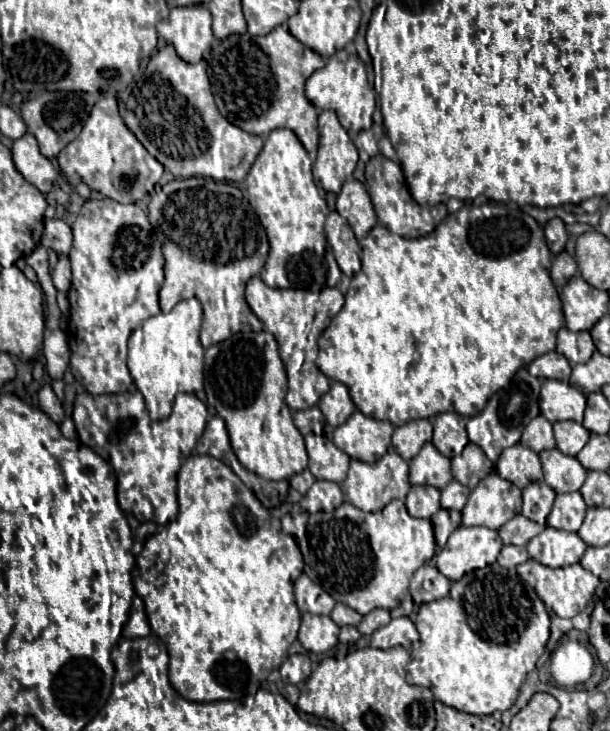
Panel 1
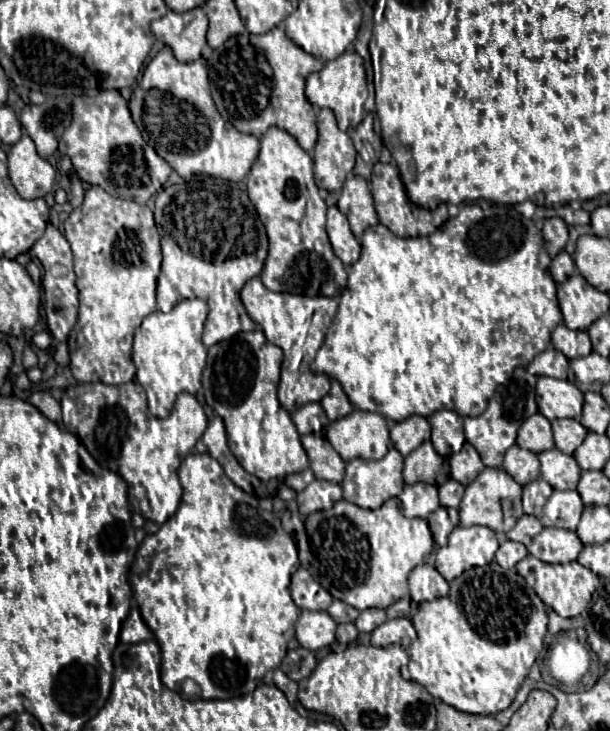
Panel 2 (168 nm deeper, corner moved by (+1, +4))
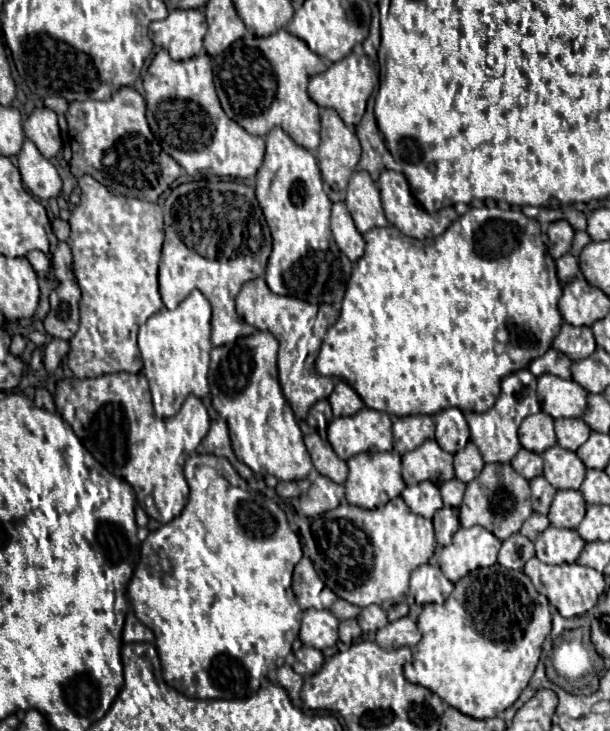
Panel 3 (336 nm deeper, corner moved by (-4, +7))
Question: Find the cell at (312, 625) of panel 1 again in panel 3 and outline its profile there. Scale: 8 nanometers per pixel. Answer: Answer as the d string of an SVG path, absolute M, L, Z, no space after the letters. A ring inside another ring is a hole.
M306 610L302 616L302 628L300 628L300 640L304 646L312 646L318 650L324 650L328 646L334 646L338 640L338 620L332 616L330 610Z

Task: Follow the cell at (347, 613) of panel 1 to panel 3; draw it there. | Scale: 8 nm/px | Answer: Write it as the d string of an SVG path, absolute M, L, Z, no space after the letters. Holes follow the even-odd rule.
M336 600L336 604L332 604L330 612L332 612L338 620L348 620L348 618L356 618L358 612L360 612L360 608L354 606L354 604L350 604L350 602L346 602L346 600Z

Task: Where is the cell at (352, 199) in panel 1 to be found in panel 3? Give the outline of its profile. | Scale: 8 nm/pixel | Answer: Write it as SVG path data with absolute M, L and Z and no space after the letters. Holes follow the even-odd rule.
M354 172L348 182L346 206L360 234L376 226L386 226L388 220L380 206L380 192L368 172Z

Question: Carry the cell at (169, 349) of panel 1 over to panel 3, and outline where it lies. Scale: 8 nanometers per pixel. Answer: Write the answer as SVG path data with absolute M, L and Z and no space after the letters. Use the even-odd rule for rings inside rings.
M200 290L178 304L174 310L160 310L142 324L138 332L138 347L142 352L144 374L150 382L154 412L158 418L174 416L188 394L204 398L210 392L208 364L210 364L210 304Z

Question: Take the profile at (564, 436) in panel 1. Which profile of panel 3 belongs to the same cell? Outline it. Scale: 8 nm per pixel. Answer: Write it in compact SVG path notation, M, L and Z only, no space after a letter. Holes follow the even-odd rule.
M564 418L564 420L556 420L556 438L558 438L558 446L562 446L564 450L576 452L590 436L590 428L584 424L584 420L580 418Z

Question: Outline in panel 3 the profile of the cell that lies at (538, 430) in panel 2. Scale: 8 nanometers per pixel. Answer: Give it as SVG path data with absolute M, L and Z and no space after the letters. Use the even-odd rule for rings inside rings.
M544 412L532 414L532 416L524 418L524 422L520 424L518 436L520 436L522 448L536 452L536 454L542 454L544 450L548 450L556 444L554 418Z

